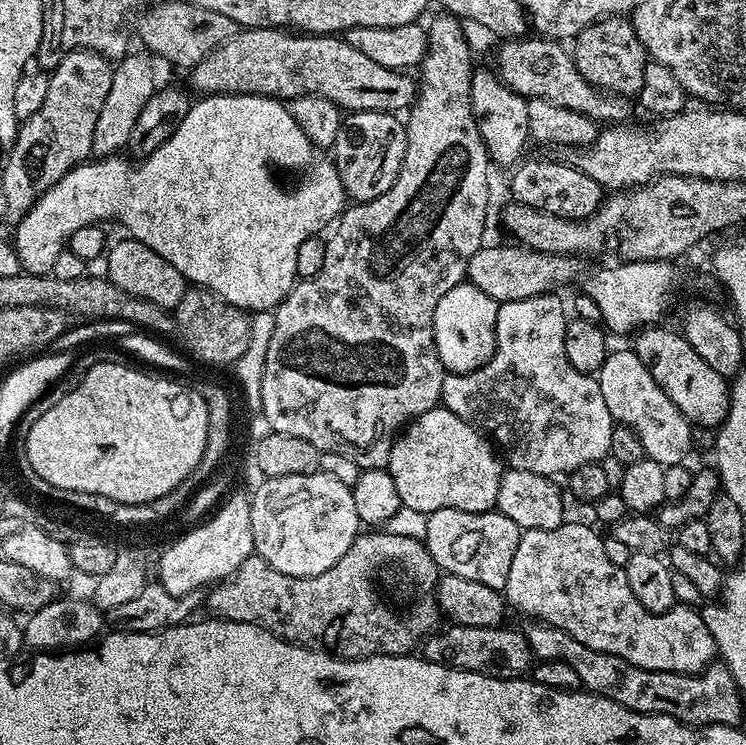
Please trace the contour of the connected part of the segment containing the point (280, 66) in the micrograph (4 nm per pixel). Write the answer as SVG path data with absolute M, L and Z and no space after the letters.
M279 27L248 28L237 31L236 37L219 48L213 56L206 57L202 63L191 69L192 84L200 94L219 94L221 92L255 92L261 96L289 98L300 96L310 90L334 102L337 108L353 112L403 113L411 109L418 99L418 84L412 81L407 71L396 71L379 65L372 57L367 57L360 49L348 45L339 35L292 34Z

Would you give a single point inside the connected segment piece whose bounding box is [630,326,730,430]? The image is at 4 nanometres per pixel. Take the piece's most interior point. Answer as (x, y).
(701, 394)

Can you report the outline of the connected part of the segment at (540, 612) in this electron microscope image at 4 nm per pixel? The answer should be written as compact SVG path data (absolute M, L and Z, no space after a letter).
M565 522L559 524L554 530L524 530L520 533L520 541L518 542L518 550L514 550L514 559L510 561L510 574L506 577L506 586L502 589L502 595L509 605L512 604L520 612L532 616L533 621L549 624L558 630L566 630L566 634L570 634L570 638L578 638L578 642L582 642L582 646L590 646L590 650L602 650L606 654L614 654L618 658L622 658L626 662L630 662L634 666L638 666L642 670L650 670L651 672L687 672L689 674L700 674L711 665L711 660L717 659L716 643L710 634L710 630L706 630L706 622L700 617L699 611L695 607L675 603L668 612L651 612L642 606L642 602L638 602L638 598L634 598L634 590L630 590L630 582L626 582L626 574L622 568L614 566L614 562L610 562L610 558L604 549L604 541L601 533L596 533L592 529L591 523L573 524Z

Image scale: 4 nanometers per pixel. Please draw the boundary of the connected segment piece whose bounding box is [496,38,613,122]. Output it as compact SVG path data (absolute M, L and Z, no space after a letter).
M520 38L505 39L508 41L501 46L500 53L496 56L500 63L499 79L507 84L510 91L517 92L520 97L532 102L553 104L556 108L563 108L565 112L585 117L592 122L611 118L613 97L591 84L576 69L576 64L563 43L547 38L516 39Z

